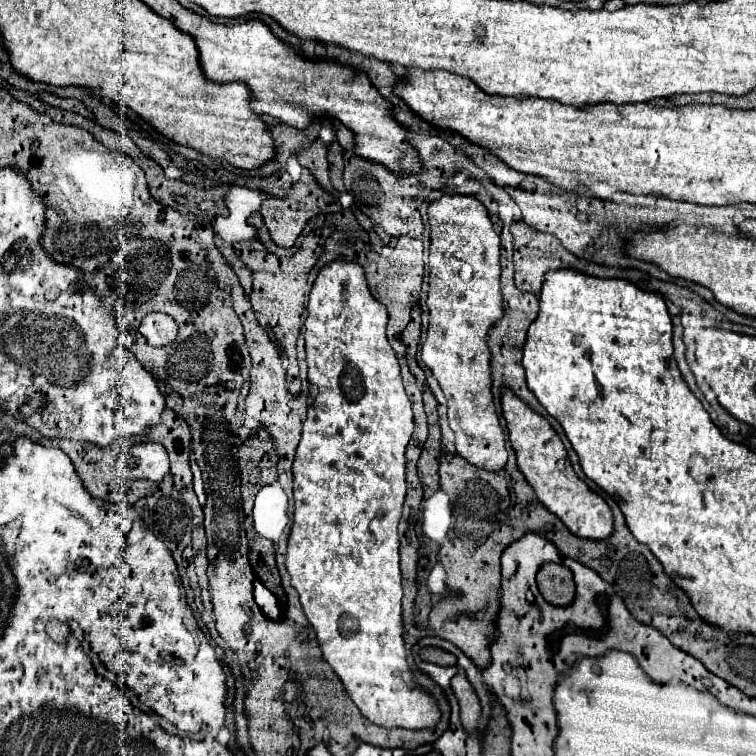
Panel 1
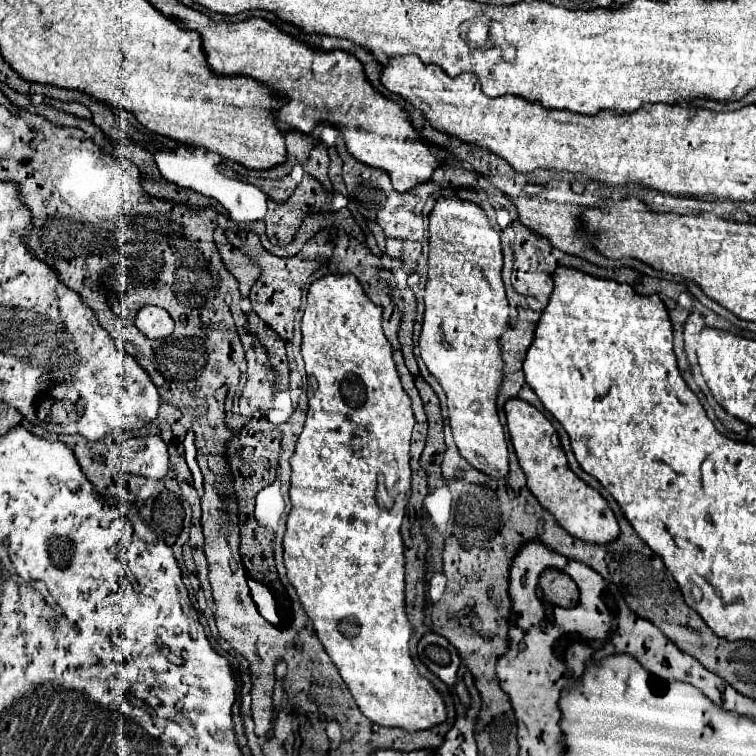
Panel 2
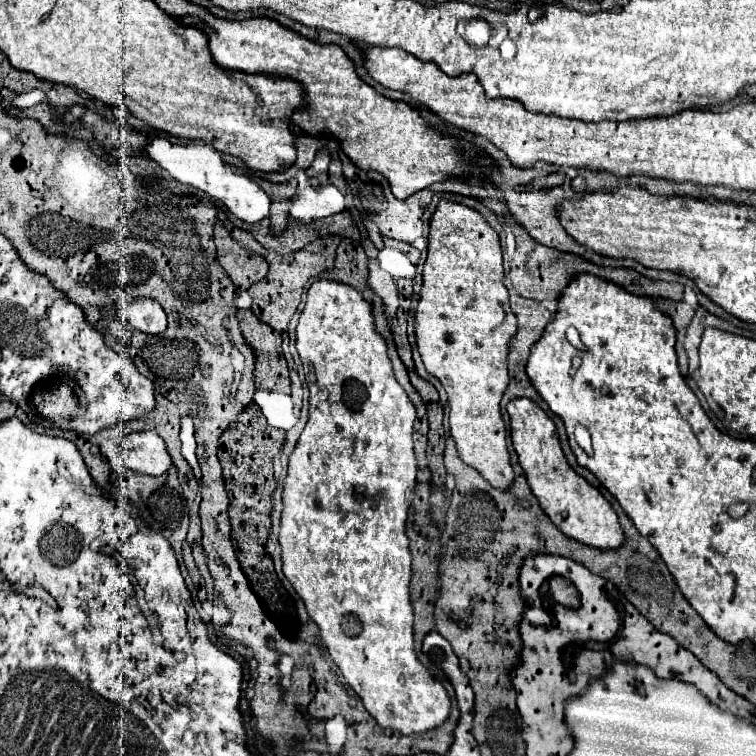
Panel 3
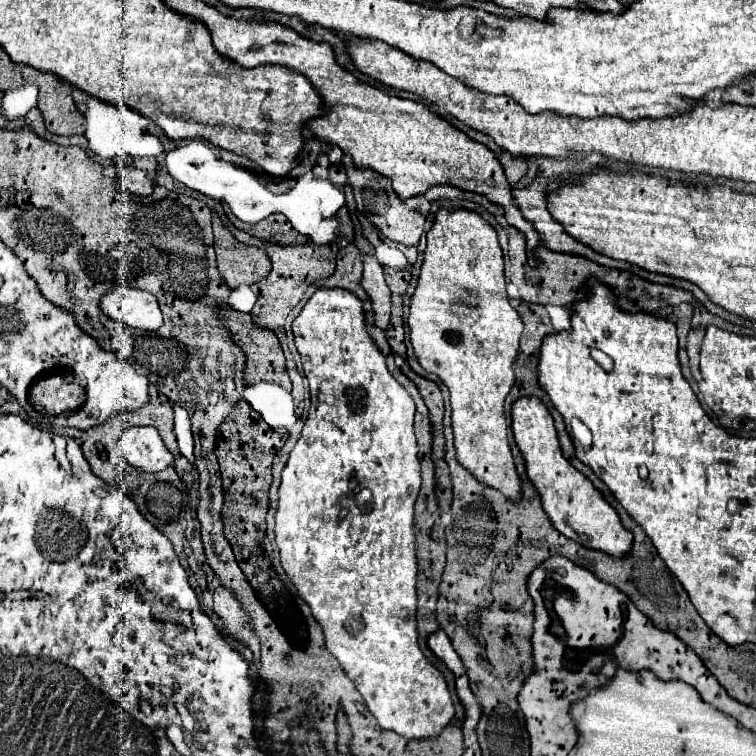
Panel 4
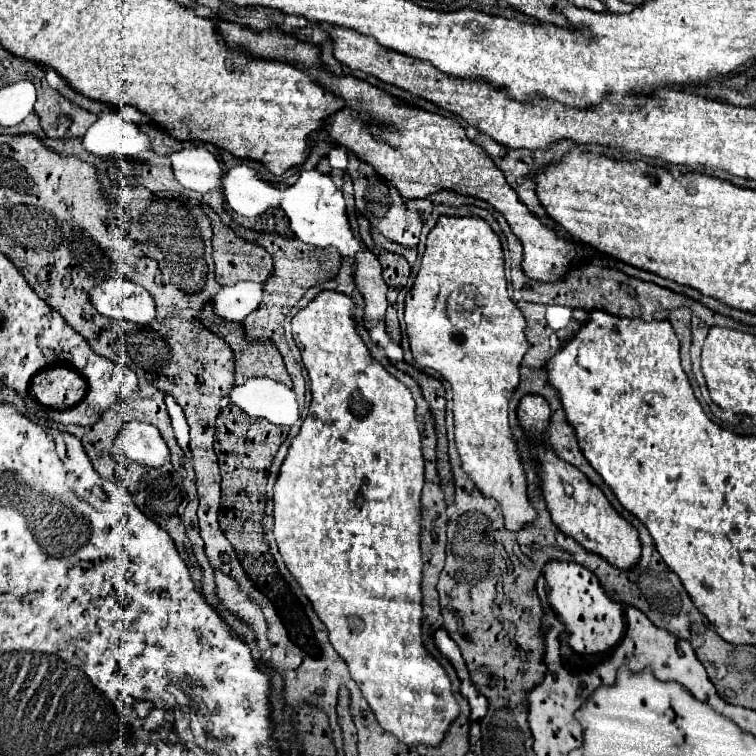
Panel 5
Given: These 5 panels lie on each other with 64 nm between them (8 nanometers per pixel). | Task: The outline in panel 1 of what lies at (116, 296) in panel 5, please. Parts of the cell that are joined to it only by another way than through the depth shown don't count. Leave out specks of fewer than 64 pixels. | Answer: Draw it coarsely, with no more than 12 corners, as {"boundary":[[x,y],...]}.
{"boundary":[[148,312],[138,330],[152,346],[174,342],[176,322]]}

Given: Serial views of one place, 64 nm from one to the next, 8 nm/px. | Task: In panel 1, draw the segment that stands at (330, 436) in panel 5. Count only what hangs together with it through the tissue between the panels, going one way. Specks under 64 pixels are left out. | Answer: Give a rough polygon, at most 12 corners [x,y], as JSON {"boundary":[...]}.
{"boundary":[[336,260],[286,570],[384,728],[440,722],[406,662],[398,522],[414,430],[386,306]]}

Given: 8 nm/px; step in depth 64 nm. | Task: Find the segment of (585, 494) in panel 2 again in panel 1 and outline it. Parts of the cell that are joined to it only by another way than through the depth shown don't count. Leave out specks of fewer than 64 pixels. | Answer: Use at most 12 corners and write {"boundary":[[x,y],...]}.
{"boundary":[[502,396],[518,468],[574,536],[606,540],[610,506],[574,474],[548,420]]}

